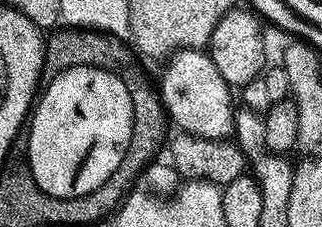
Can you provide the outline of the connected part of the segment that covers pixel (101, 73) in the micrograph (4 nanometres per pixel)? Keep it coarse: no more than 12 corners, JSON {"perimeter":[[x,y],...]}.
{"perimeter":[[92,65],[38,94],[25,164],[89,195],[125,155],[131,93]]}

